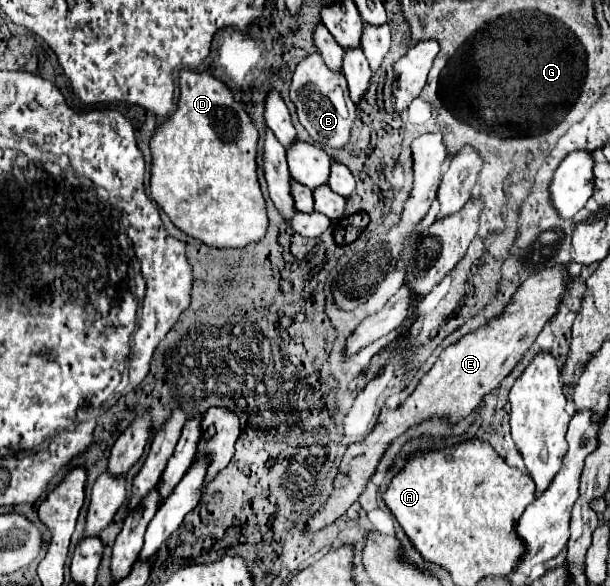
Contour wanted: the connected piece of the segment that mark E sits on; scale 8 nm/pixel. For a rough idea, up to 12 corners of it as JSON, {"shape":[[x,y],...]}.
{"shape":[[565,265],[525,279],[505,313],[449,345],[397,409],[351,443],[317,531],[365,491],[393,439],[465,419],[567,293]]}

